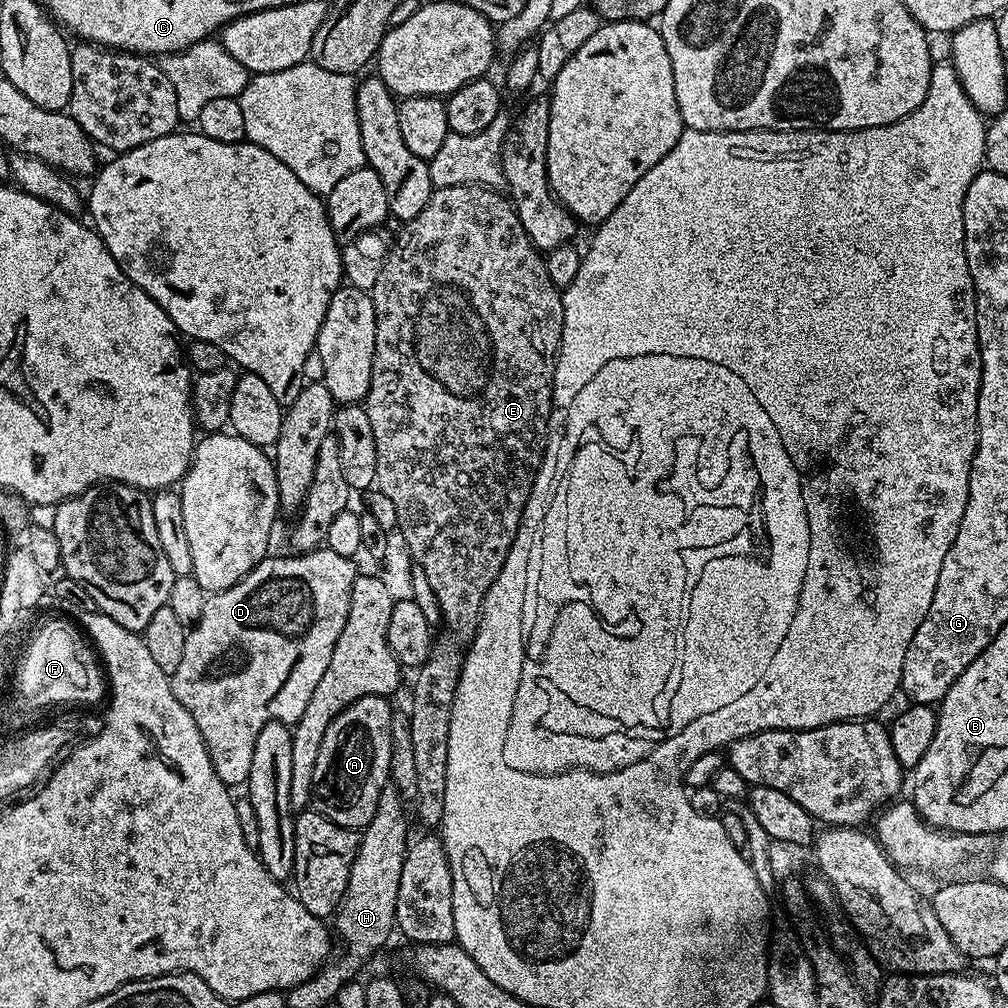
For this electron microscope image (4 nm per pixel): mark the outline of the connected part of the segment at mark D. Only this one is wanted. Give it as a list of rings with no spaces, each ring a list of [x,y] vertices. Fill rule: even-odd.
[[[321,546],[315,552],[287,555],[269,555],[259,564],[255,564],[234,586],[209,595],[206,606],[202,610],[202,618],[196,624],[191,625],[186,638],[186,650],[182,653],[182,663],[178,665],[178,670],[174,670],[170,678],[172,698],[188,711],[190,718],[194,718],[196,730],[202,734],[204,739],[204,749],[210,754],[212,773],[218,774],[221,784],[247,785],[250,762],[254,762],[254,742],[258,742],[258,733],[262,731],[262,726],[266,726],[271,720],[295,726],[298,718],[302,718],[302,710],[306,710],[306,702],[310,702],[310,694],[314,694],[314,686],[318,686],[322,674],[326,674],[326,666],[330,666],[330,654],[334,654],[334,642],[338,642],[338,634],[342,634],[342,626],[346,626],[346,618],[350,610],[350,590],[358,575],[355,564],[357,561],[351,556],[334,554],[334,550],[330,550],[327,546]]]

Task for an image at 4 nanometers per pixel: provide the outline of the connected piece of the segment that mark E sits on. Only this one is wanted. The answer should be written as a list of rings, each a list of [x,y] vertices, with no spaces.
[[[471,183],[454,185],[449,188],[437,188],[433,191],[429,201],[426,202],[425,209],[417,217],[414,217],[413,220],[407,221],[401,228],[404,229],[401,230],[400,237],[396,240],[396,245],[395,242],[391,245],[387,260],[378,274],[378,280],[374,282],[374,286],[370,291],[372,301],[374,302],[374,314],[376,315],[376,345],[374,346],[374,366],[372,367],[372,377],[370,378],[370,390],[367,396],[364,397],[362,406],[370,418],[370,427],[374,429],[374,446],[378,450],[378,470],[376,471],[375,487],[377,489],[380,488],[381,494],[396,507],[396,520],[400,523],[400,532],[404,535],[405,542],[408,543],[408,552],[416,559],[414,561],[415,567],[421,568],[426,574],[426,582],[430,582],[430,590],[434,590],[434,598],[438,598],[438,606],[440,607],[442,627],[435,633],[432,641],[432,649],[426,658],[426,662],[422,667],[415,669],[414,676],[416,676],[416,681],[412,684],[412,706],[410,705],[409,711],[411,741],[414,744],[415,773],[417,774],[417,794],[414,799],[414,805],[416,805],[416,812],[420,815],[421,822],[428,827],[425,829],[436,830],[440,827],[440,821],[444,819],[446,742],[450,742],[450,714],[452,713],[452,703],[454,702],[454,694],[458,686],[458,678],[460,677],[460,667],[464,665],[464,656],[468,653],[468,647],[472,644],[474,634],[480,629],[480,615],[482,614],[482,606],[484,605],[486,594],[490,590],[492,583],[498,578],[498,574],[502,570],[502,562],[506,562],[506,554],[510,554],[510,546],[514,542],[514,534],[520,525],[520,519],[526,506],[526,498],[534,486],[536,471],[544,457],[544,445],[548,434],[548,419],[554,415],[552,379],[556,373],[556,353],[560,350],[560,339],[562,338],[564,298],[561,289],[556,288],[554,282],[550,282],[550,274],[546,274],[544,256],[540,249],[532,245],[530,238],[526,234],[526,230],[522,230],[522,222],[518,218],[515,208],[512,207],[512,201],[508,199],[507,195],[501,194],[497,189]]]

